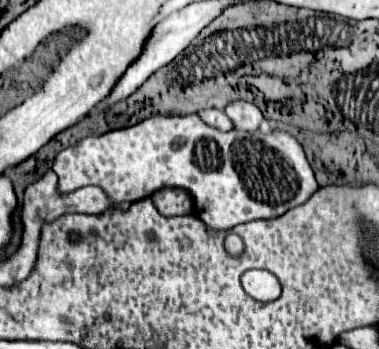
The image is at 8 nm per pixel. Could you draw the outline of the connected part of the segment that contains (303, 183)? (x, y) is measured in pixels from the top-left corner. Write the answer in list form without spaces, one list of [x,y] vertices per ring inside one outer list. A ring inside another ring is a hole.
[[[198,114],[150,116],[128,128],[118,128],[100,136],[86,136],[72,148],[64,148],[62,152],[58,152],[52,170],[58,174],[60,194],[68,194],[82,186],[98,186],[112,202],[151,197],[165,186],[184,188],[194,196],[196,216],[214,230],[230,230],[236,224],[252,222],[258,218],[276,218],[290,208],[304,204],[318,190],[314,172],[304,156],[300,142],[288,132],[222,132],[214,126],[208,126]]]

